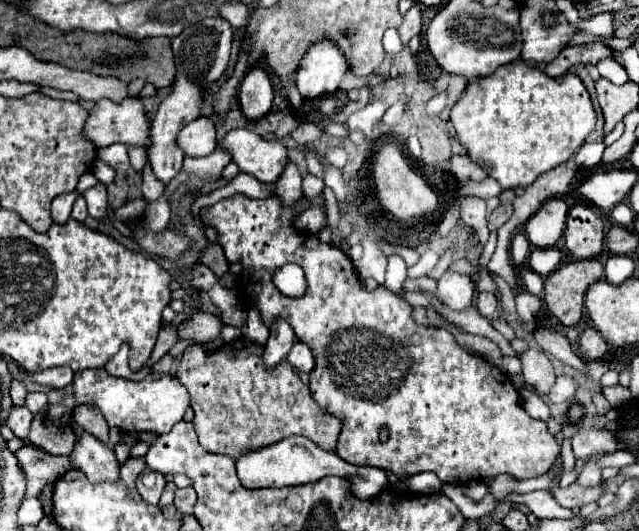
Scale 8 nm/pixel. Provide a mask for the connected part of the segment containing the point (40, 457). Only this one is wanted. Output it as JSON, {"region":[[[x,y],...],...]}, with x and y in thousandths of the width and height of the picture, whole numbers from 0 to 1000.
{"region":[[[50,836],[34,840],[25,851],[25,863],[44,896],[41,934],[56,934],[72,911],[85,911],[97,893],[113,881],[110,863],[75,855],[72,847]]]}

